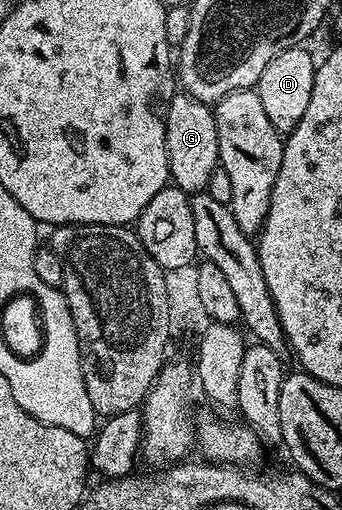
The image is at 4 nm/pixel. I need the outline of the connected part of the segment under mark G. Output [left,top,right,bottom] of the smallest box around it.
[165,94,219,193]

